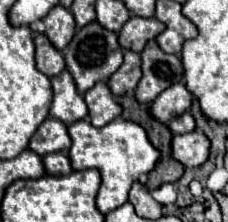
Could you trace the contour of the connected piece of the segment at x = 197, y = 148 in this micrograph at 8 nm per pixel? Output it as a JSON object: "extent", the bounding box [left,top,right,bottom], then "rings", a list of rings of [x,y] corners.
{"extent":[172,131,210,167],"rings":[[[192,131],[172,137],[172,157],[184,167],[200,167],[210,153],[210,141],[204,133]]]}

